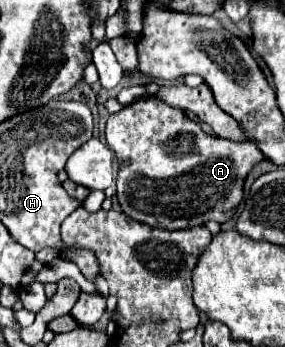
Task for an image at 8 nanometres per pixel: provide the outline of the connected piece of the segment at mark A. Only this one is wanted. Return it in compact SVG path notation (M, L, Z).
M143 96L127 104L117 114L111 114L105 128L107 146L115 152L119 162L117 174L117 198L121 210L143 224L161 230L181 230L203 226L207 220L219 224L233 218L243 200L243 182L249 170L265 160L261 150L249 142L231 142L223 138L213 138L201 130L197 122L185 116L183 110L171 108L155 96Z

